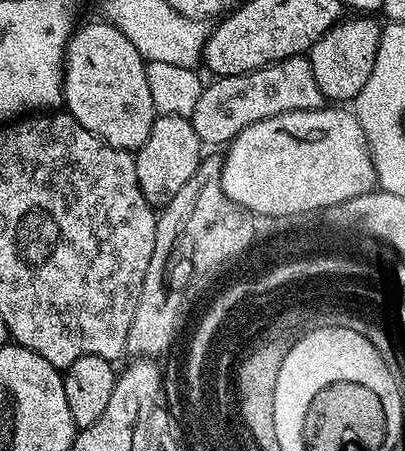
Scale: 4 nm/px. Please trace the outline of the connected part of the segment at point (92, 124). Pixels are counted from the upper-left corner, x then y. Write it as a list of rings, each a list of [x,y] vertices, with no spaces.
[[[96,22],[86,28],[78,27],[69,38],[65,47],[65,87],[63,89],[63,108],[70,116],[79,122],[91,134],[95,134],[112,148],[136,150],[147,142],[151,134],[151,126],[155,119],[153,103],[151,102],[151,89],[147,87],[146,60],[131,46],[127,34],[120,32],[114,24]]]

